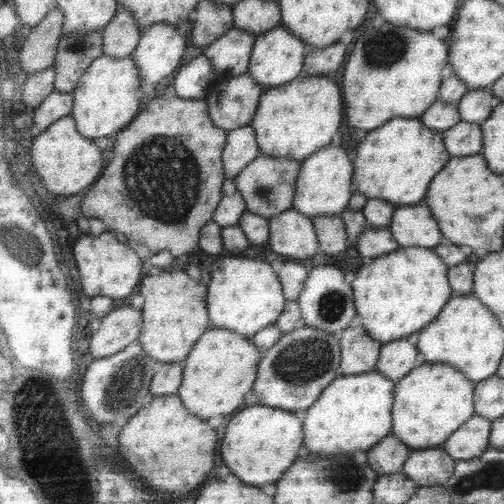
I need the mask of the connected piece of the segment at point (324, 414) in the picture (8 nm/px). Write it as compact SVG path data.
M377 370L358 375L341 375L320 393L318 400L301 414L304 454L329 457L368 451L390 434L395 383Z

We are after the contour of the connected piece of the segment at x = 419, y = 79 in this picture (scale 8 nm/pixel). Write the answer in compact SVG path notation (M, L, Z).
M382 24L380 28L366 26L356 38L342 73L340 86L348 124L358 130L374 130L391 118L419 118L438 99L448 55L447 40L430 32L418 34L392 24Z

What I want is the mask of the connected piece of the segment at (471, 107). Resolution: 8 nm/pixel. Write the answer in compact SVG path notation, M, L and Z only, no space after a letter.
M489 88L470 89L459 100L457 109L462 121L481 125L493 111L495 106L502 104L501 98L496 98Z

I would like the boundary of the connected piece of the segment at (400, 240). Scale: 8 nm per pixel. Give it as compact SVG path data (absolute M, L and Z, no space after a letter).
M426 204L397 207L388 227L400 247L433 249L443 239L438 223Z

